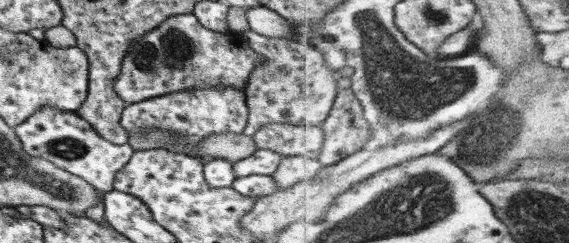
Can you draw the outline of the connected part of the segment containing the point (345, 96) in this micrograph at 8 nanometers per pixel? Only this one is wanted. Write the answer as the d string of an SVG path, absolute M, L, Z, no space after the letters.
M353 87L340 91L332 114L324 124L326 140L320 159L326 167L341 163L359 150L369 147L373 128L365 113L365 105Z

